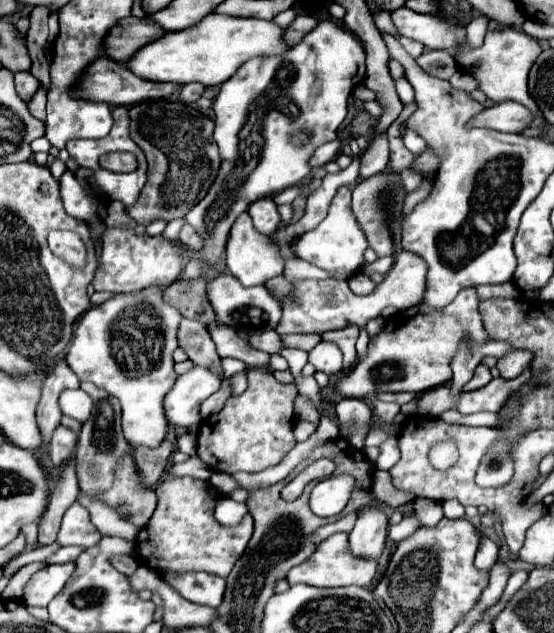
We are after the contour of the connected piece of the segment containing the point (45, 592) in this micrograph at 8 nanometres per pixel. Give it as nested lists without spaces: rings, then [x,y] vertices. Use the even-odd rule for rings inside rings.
[[[74,563],[48,565],[36,571],[24,587],[22,601],[28,607],[48,607],[48,603],[60,593],[64,583],[70,579],[74,571]]]

